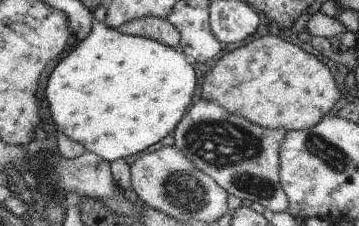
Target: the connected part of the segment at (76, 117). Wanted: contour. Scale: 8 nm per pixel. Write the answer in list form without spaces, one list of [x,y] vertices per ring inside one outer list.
[[[91,18],[91,32],[51,70],[45,82],[45,102],[59,134],[79,142],[89,154],[97,154],[111,164],[113,160],[123,160],[133,154],[139,156],[151,144],[171,134],[191,104],[193,90],[193,66],[179,48],[143,36],[125,36]]]

